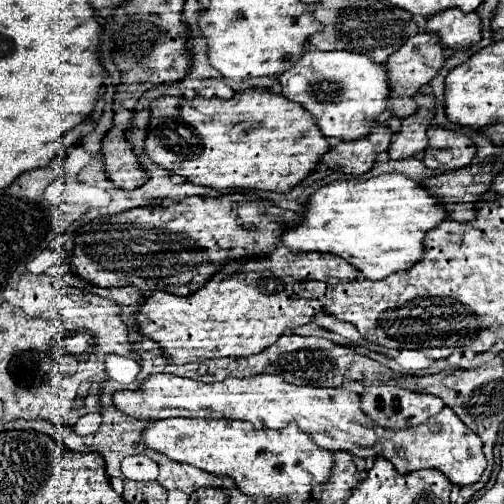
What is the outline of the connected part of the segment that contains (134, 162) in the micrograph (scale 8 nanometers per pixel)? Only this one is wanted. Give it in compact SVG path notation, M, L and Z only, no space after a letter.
M112 128L104 142L104 162L106 162L106 174L118 188L134 190L142 186L150 176L140 166L138 156L134 154L134 146L126 140L126 132L130 128Z

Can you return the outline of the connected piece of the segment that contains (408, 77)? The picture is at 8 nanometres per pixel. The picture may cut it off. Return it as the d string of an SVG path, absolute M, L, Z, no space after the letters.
M418 32L414 38L410 38L398 52L394 52L388 62L386 62L386 70L388 70L388 80L392 86L392 96L390 96L390 112L406 118L416 114L418 104L414 100L410 100L422 86L426 86L444 66L444 46L440 42L440 38L434 32Z

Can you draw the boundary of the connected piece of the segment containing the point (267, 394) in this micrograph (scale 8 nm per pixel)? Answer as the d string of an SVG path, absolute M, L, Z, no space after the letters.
M154 374L142 390L116 392L114 406L140 418L230 418L248 420L256 430L270 428L280 430L288 422L298 422L300 430L310 434L316 444L330 452L344 450L360 458L382 456L394 464L400 474L410 474L422 468L440 470L456 486L468 486L482 478L486 470L486 456L482 452L482 440L474 434L450 408L428 418L424 424L406 430L388 430L376 426L360 408L360 396L352 390L316 388L286 384L282 378L262 374L252 378L226 378L224 382L204 384L174 374Z

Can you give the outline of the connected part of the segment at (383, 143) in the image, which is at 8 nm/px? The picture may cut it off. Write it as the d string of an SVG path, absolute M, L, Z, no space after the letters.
M382 124L362 140L340 142L338 146L334 146L330 152L324 154L322 166L334 172L344 172L354 176L366 174L372 170L378 154L388 150L390 138L392 138L392 130L386 124Z

